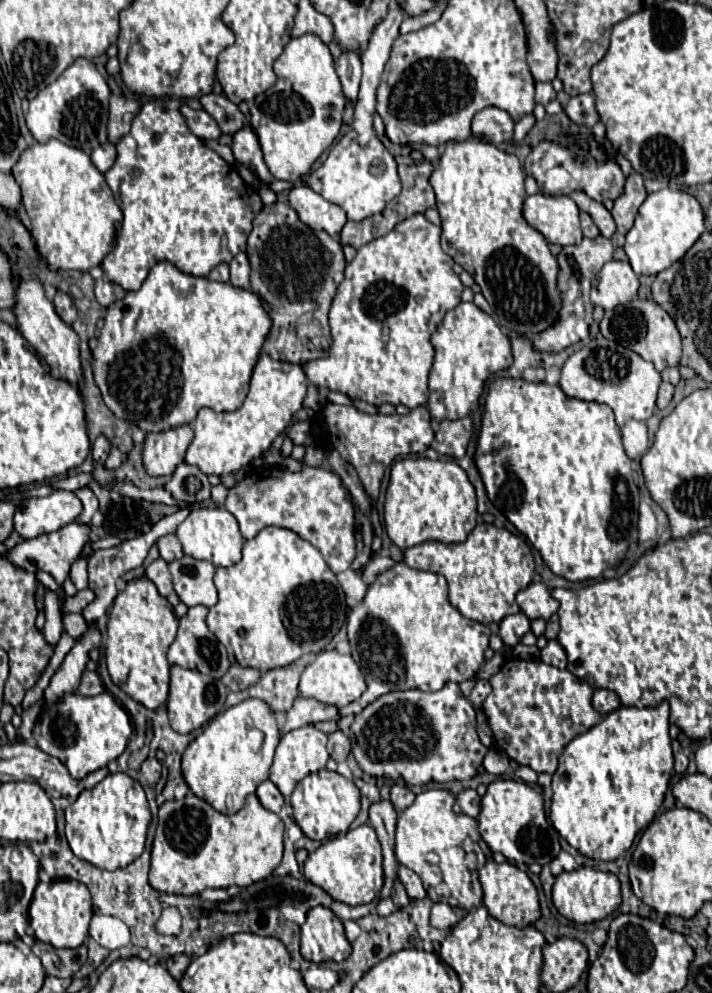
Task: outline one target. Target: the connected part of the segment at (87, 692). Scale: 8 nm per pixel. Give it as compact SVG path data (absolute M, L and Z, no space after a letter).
M85 672L83 674L83 678L81 678L81 684L79 684L79 688L77 688L77 694L79 696L97 696L97 694L101 694L101 692L105 692L105 688L103 688L103 682L99 680L99 676L97 676L97 672Z

